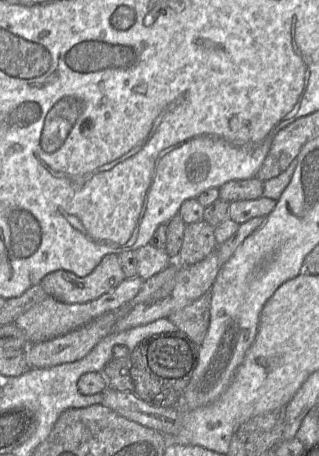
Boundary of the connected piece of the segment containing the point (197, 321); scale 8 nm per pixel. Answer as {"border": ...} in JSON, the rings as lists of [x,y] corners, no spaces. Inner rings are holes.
{"border":[[[206,292],[191,304],[170,314],[167,319],[199,346],[208,330],[210,302],[211,294]]]}

